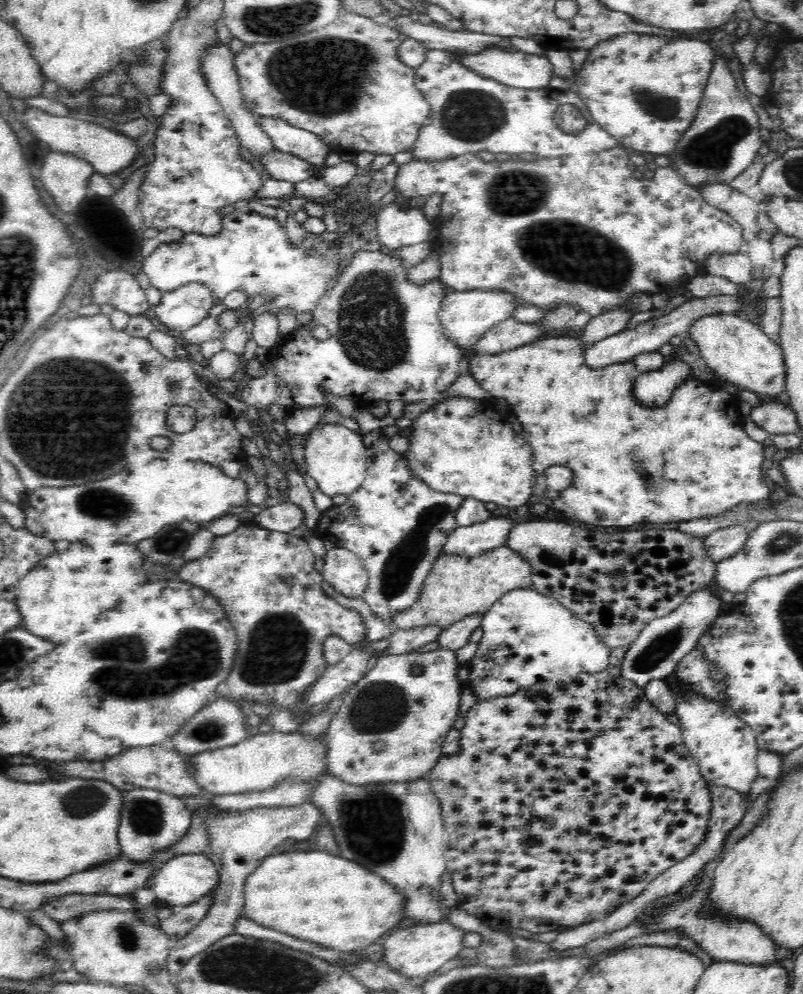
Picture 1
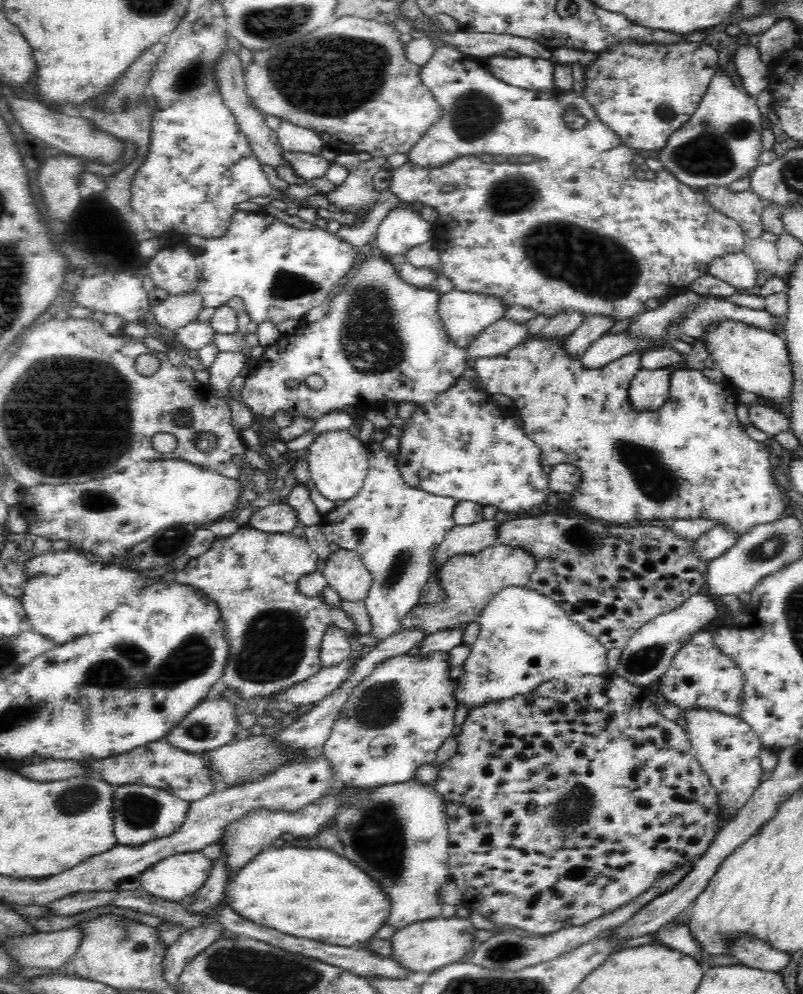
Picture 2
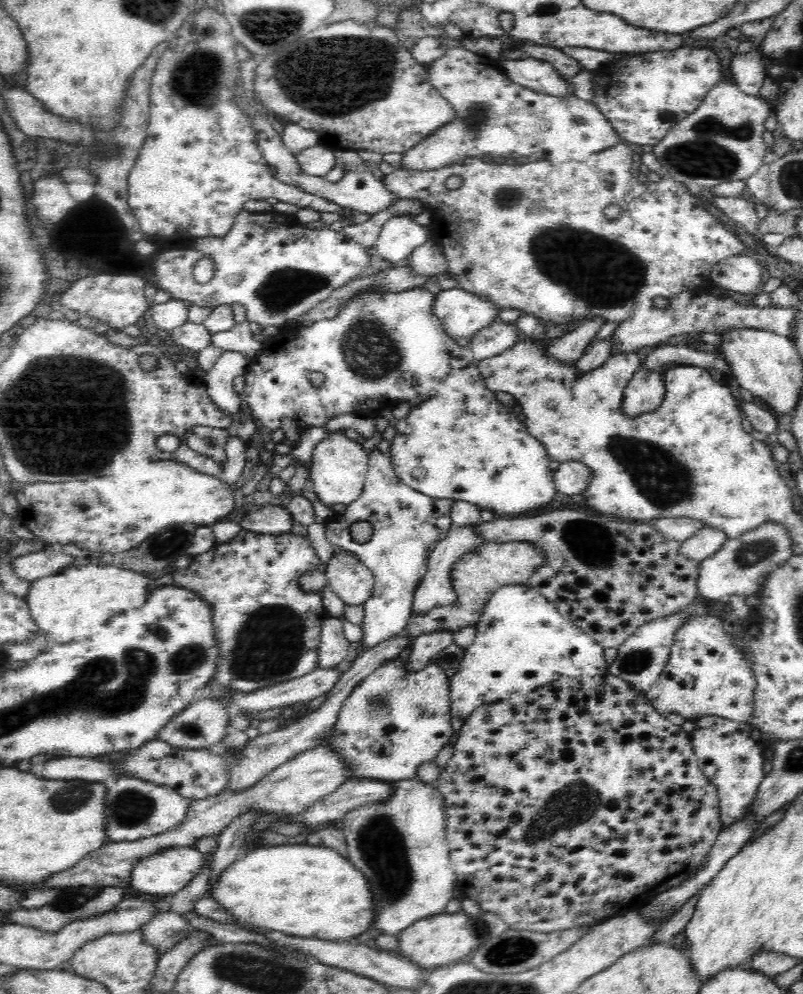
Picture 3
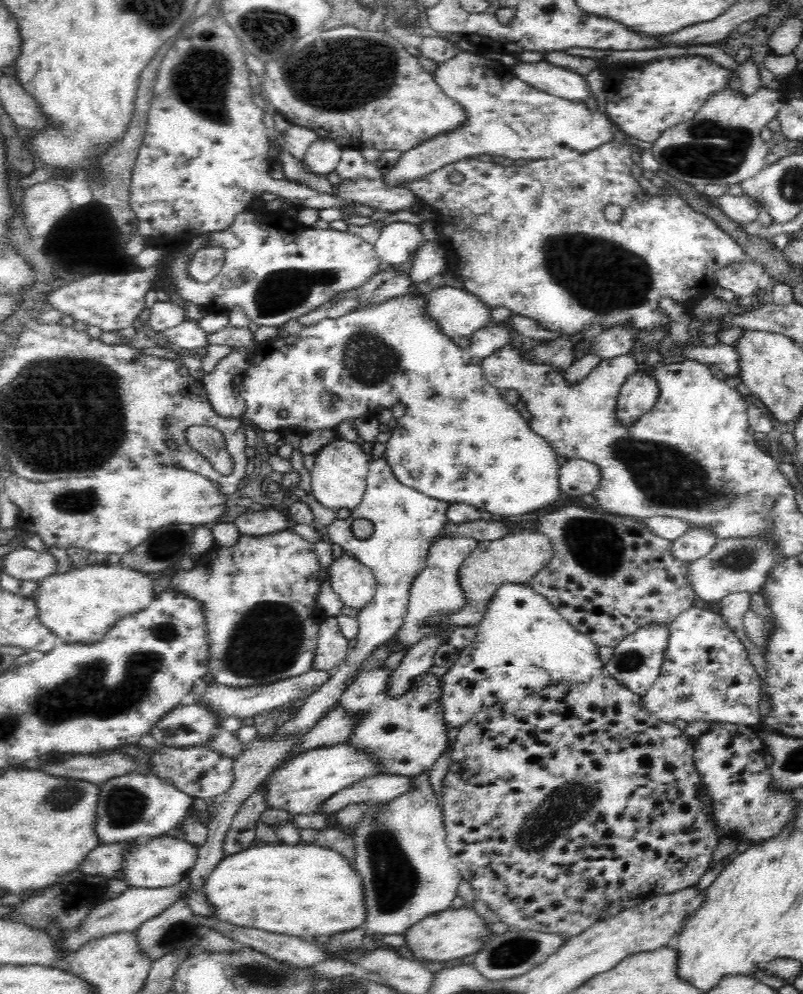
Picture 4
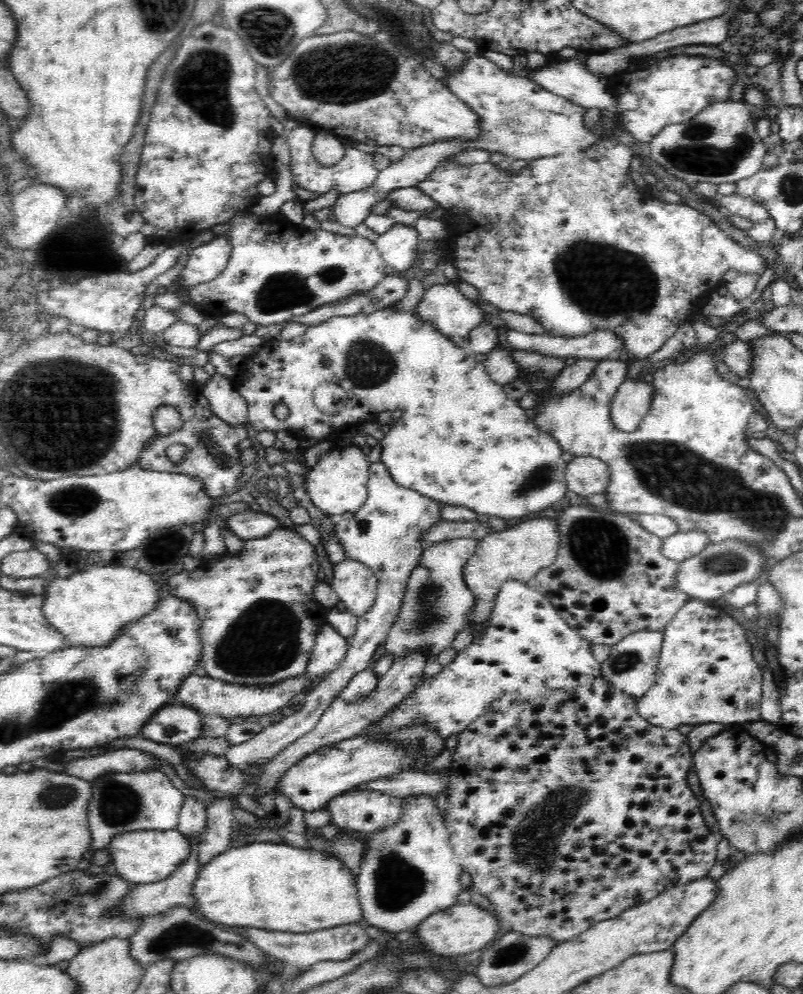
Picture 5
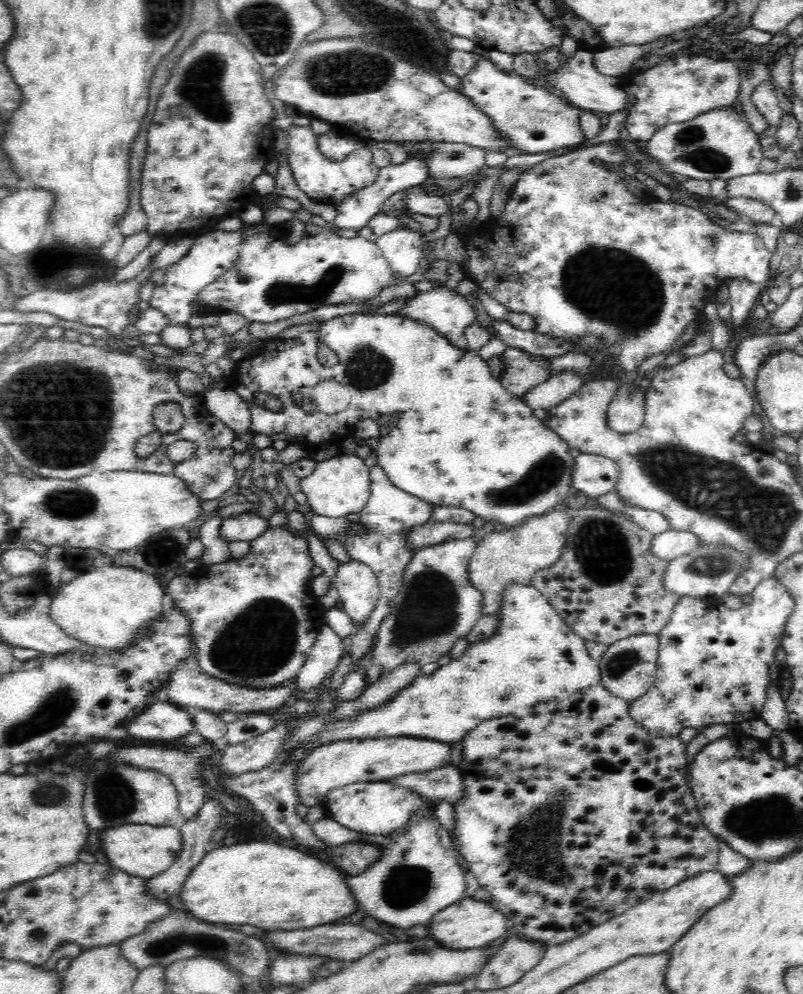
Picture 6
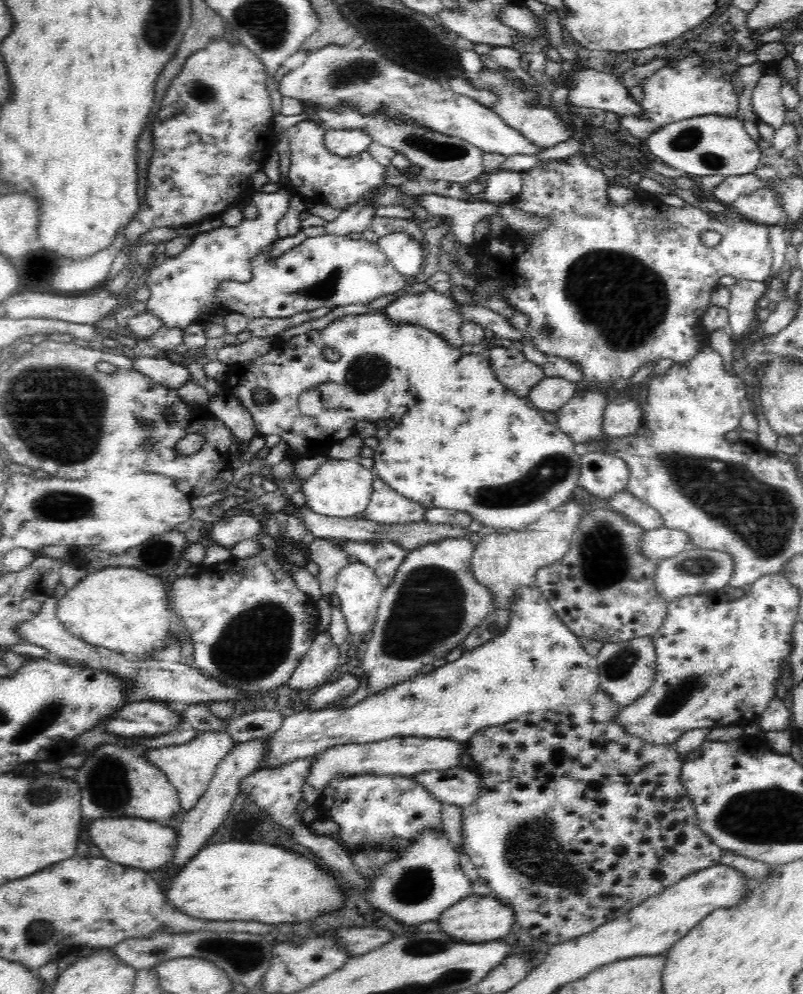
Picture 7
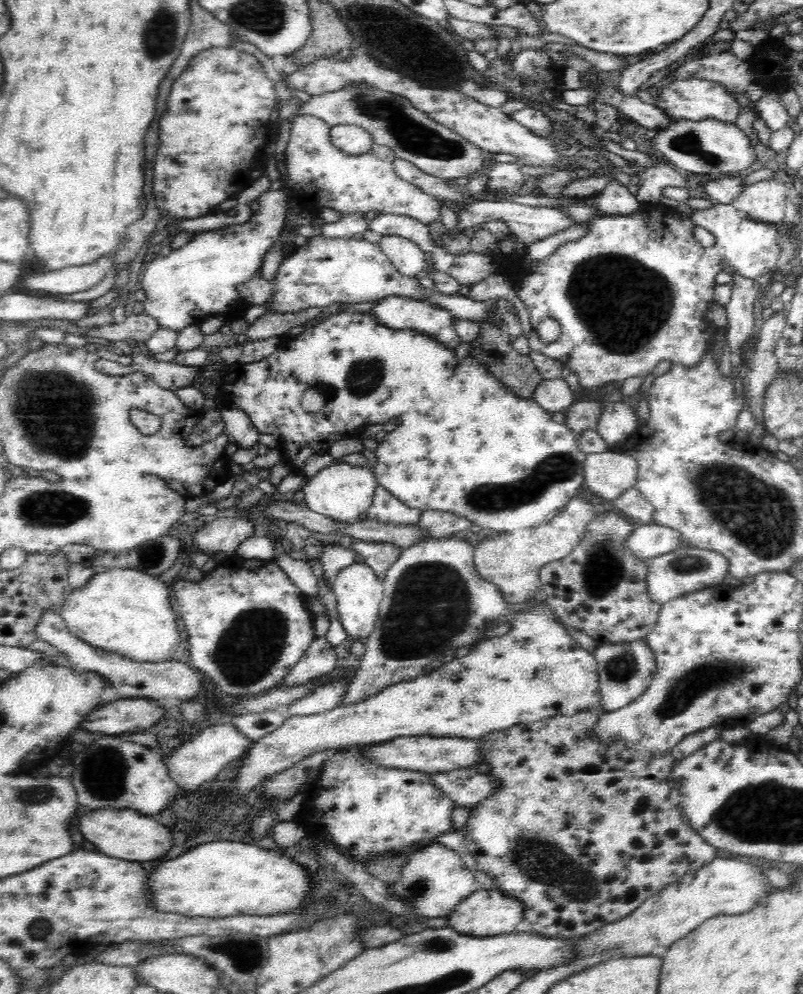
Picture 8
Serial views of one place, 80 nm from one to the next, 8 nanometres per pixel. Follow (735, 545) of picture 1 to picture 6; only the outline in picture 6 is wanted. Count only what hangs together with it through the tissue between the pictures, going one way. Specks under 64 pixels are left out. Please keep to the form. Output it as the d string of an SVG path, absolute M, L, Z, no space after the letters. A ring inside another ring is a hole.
M666 530L656 534L650 543L650 552L664 560L672 560L686 553L696 550L700 546L700 539L689 531Z

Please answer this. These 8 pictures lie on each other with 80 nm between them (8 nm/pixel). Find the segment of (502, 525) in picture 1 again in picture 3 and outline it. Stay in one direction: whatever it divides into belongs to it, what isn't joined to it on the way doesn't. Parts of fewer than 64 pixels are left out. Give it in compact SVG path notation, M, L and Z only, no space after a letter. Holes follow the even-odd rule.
M453 526L446 538L436 543L434 550L430 553L427 562L427 573L422 578L421 582L416 587L414 593L411 618L414 616L422 616L429 610L438 606L448 606L448 604L457 604L456 591L452 588L452 579L450 579L450 572L454 568L454 564L465 554L471 553L474 549L477 549L482 544L486 543L482 537L478 537L478 533L474 531L473 526Z

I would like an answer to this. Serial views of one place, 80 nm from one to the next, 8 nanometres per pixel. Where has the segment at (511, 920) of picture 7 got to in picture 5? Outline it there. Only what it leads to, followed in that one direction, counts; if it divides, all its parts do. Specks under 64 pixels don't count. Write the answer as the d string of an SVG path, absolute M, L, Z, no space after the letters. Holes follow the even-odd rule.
M469 903L456 904L436 912L418 924L414 931L415 937L421 939L424 950L427 952L445 957L456 957L458 954L481 950L487 944L494 942L504 930L498 923L498 919L490 912Z

